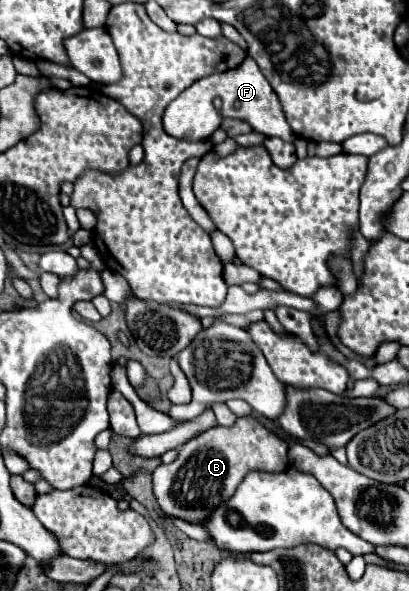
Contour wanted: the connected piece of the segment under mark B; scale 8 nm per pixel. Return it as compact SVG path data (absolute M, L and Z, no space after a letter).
M244 416L234 426L216 426L186 442L176 460L160 464L152 474L152 492L164 514L192 524L204 522L214 506L228 500L250 470L278 472L288 466L288 444L260 426L254 416Z

